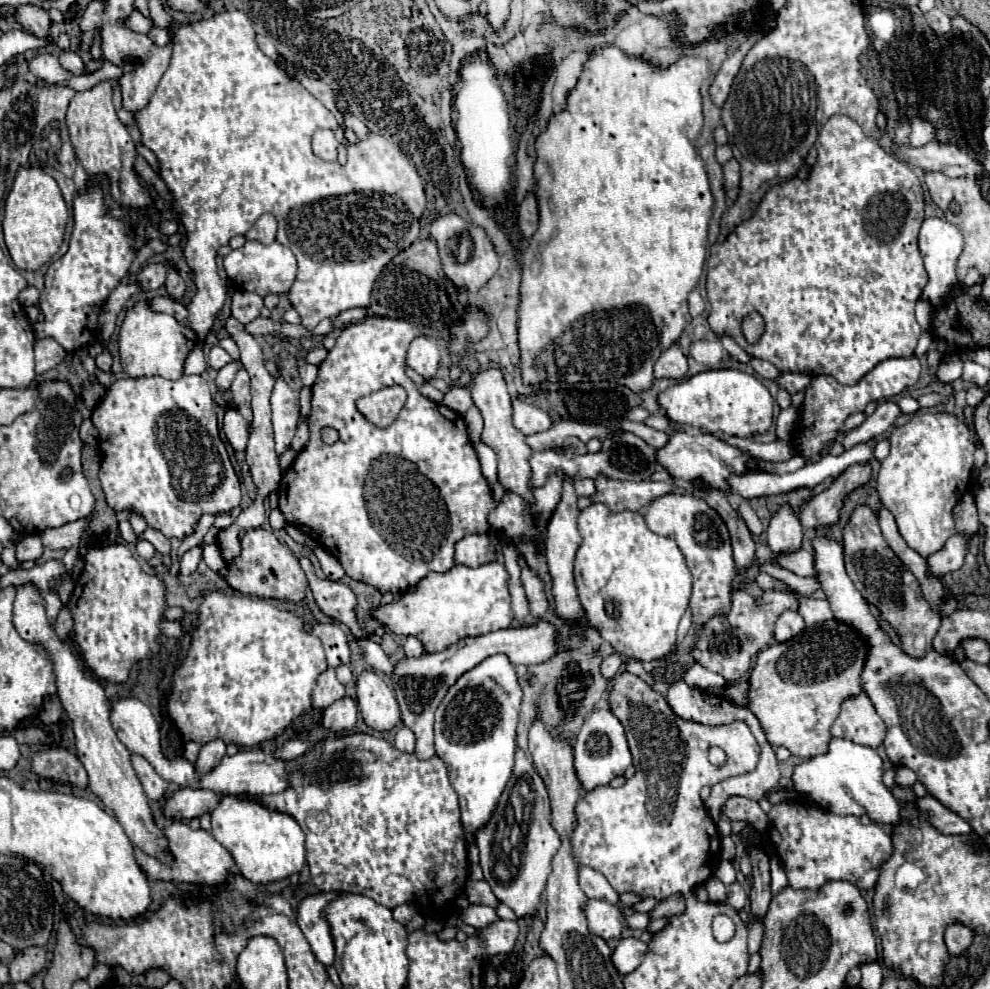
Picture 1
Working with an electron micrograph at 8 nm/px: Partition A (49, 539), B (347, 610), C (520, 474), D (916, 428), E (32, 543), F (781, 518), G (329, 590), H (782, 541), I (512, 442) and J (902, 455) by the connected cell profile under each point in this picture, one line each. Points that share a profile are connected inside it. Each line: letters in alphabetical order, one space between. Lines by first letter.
A
B G
C I
D J
E
F H

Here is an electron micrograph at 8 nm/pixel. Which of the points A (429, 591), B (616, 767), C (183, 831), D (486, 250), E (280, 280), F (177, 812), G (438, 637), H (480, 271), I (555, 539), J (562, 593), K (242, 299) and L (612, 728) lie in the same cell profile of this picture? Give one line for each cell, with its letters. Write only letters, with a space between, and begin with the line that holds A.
A G
B L
C
D H
E
F
I J
K

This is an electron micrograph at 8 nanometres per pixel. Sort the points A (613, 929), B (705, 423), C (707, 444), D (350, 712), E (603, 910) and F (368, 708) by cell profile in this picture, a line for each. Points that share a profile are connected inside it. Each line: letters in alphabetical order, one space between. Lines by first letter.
A E
B
C
D
F

